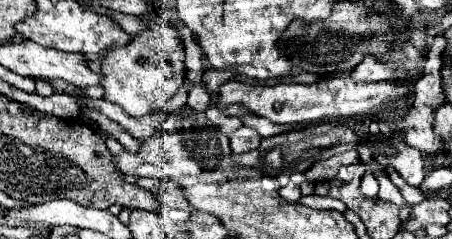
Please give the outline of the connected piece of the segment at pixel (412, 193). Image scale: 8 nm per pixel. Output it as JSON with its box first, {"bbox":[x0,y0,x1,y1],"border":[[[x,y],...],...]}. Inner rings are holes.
{"bbox":[385,165,423,205],"border":[[[387,165],[385,167],[385,171],[389,173],[389,177],[391,177],[391,181],[395,183],[395,187],[401,191],[401,195],[403,195],[403,199],[409,203],[409,205],[417,205],[417,203],[421,203],[423,201],[423,191],[419,189],[419,187],[411,187],[411,185],[407,185],[405,183],[405,179],[391,167],[391,165]]]}

